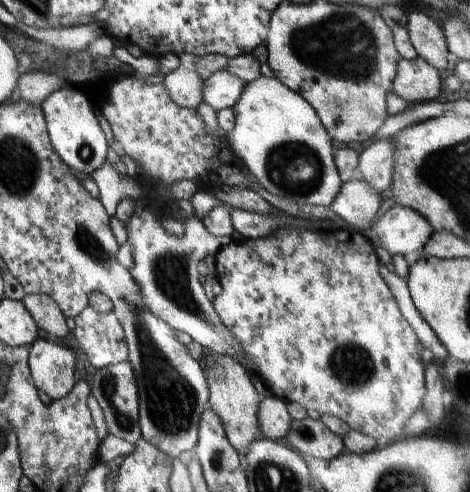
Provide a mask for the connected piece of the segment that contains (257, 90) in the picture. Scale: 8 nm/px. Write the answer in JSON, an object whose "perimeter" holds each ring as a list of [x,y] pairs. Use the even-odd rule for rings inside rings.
{"perimeter":[[[260,75],[254,82],[246,84],[232,110],[235,125],[232,132],[227,134],[230,142],[248,170],[268,192],[296,204],[330,206],[334,202],[343,182],[333,159],[331,136],[316,111],[297,92],[274,77]]]}

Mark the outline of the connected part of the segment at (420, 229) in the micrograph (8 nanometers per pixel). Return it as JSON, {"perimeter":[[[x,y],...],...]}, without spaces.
{"perimeter":[[[389,202],[370,227],[383,248],[402,256],[422,251],[435,231],[425,216],[398,202]]]}

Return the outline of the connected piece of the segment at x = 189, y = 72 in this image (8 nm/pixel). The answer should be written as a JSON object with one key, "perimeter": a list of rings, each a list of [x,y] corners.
{"perimeter":[[[180,66],[165,76],[165,87],[178,106],[196,109],[203,102],[203,78],[194,70]]]}

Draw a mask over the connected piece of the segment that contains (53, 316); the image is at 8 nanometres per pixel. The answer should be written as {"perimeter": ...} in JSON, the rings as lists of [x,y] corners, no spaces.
{"perimeter":[[[45,294],[26,295],[21,303],[32,316],[37,327],[51,337],[69,338],[70,330],[66,325],[66,316],[60,310],[57,302]]]}

